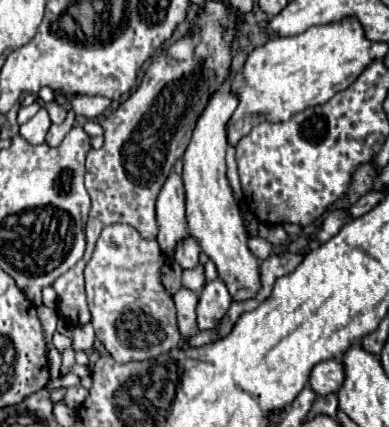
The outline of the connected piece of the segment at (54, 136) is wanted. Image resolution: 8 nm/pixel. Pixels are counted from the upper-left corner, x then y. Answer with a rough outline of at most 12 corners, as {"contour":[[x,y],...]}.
{"contour":[[68,112],[64,124],[52,124],[46,144],[60,146],[74,124],[74,112]]}

